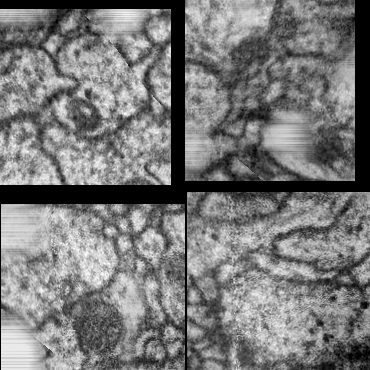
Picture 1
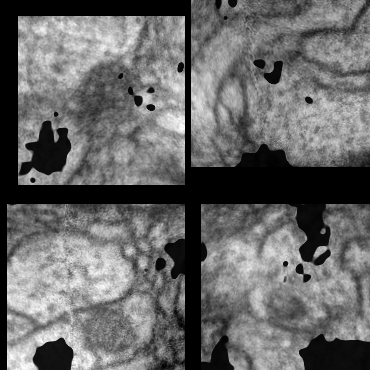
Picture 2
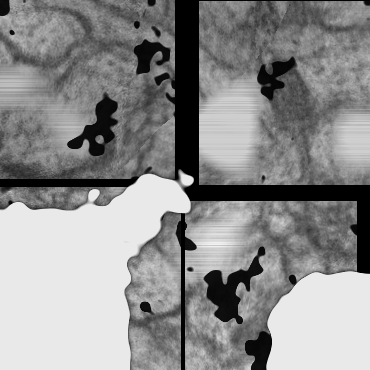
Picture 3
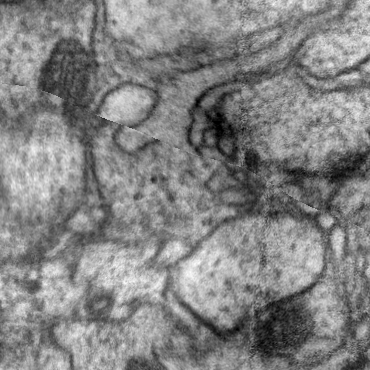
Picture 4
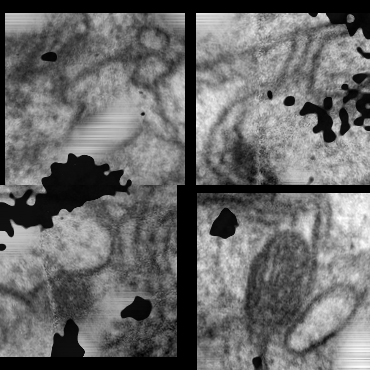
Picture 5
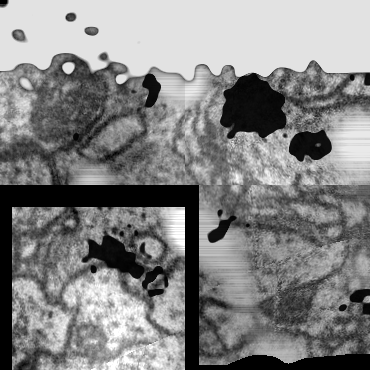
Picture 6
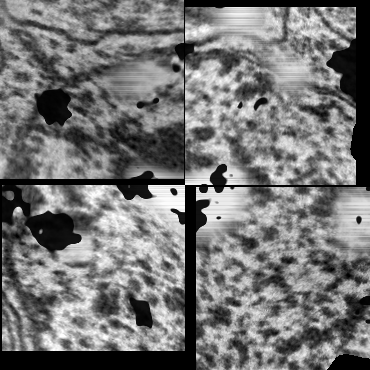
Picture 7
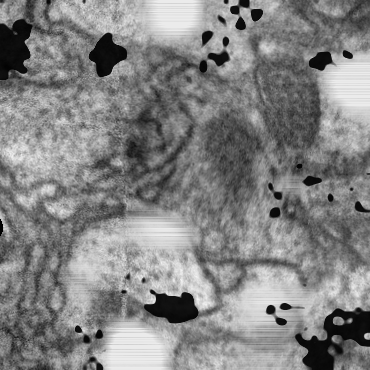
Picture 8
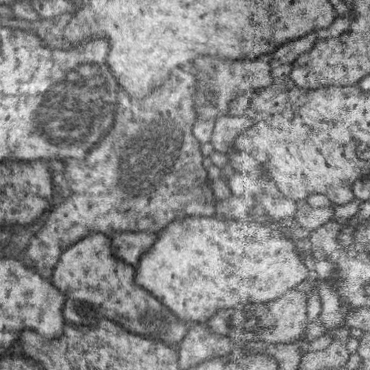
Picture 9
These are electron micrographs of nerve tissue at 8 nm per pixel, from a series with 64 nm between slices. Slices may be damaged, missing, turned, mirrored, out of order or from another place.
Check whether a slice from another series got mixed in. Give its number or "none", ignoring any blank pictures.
7

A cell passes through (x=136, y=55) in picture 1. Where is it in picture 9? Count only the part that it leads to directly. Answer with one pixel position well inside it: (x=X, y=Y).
(x=128, y=246)

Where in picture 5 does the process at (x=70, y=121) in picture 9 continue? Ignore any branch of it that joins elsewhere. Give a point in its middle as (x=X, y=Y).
(x=214, y=256)

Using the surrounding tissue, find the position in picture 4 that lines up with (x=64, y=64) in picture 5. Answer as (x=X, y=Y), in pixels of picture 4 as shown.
(x=75, y=252)

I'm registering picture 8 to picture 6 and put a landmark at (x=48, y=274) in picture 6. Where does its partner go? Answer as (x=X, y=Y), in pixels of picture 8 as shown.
(x=313, y=253)

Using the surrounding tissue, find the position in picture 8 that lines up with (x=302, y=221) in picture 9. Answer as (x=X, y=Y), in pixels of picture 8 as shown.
(x=70, y=212)

